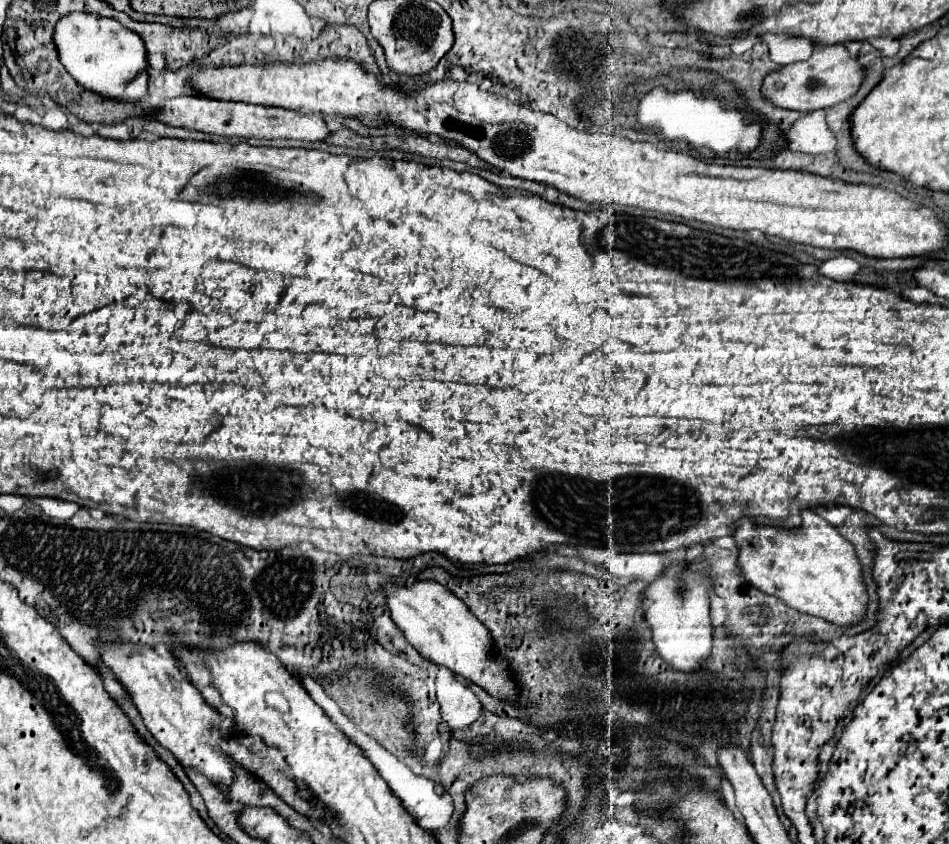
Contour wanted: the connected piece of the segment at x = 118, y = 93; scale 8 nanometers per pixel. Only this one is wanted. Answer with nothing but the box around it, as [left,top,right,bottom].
[56,13,148,99]

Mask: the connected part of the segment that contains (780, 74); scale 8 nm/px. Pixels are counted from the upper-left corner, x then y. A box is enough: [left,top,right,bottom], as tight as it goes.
[760,45,860,113]

